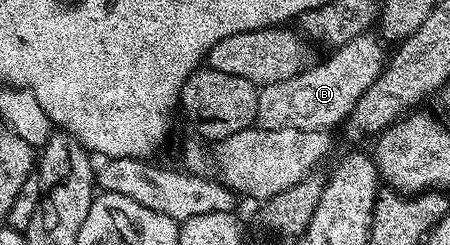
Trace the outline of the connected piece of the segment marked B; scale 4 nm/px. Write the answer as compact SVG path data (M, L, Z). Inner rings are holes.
M375 33L359 34L354 36L354 40L335 47L329 53L332 55L325 62L318 63L319 61L317 61L315 64L309 65L308 69L290 76L290 80L278 80L269 86L259 87L260 95L258 96L255 125L261 130L298 128L299 130L326 131L331 131L332 126L338 125L339 122L341 125L352 113L354 104L358 104L362 92L366 92L366 88L370 88L370 84L374 84L374 80L378 80L378 76L383 72L386 65L386 50L384 54L383 44L385 45Z

